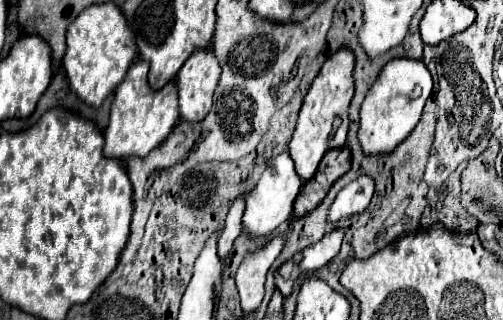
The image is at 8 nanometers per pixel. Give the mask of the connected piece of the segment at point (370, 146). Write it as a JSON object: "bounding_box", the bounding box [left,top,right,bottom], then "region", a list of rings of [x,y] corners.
{"bounding_box":[358,57,432,155],"region":[[[402,57],[386,63],[360,109],[358,141],[364,155],[392,153],[418,125],[424,103],[430,95],[432,95],[432,77],[422,61]]]}

